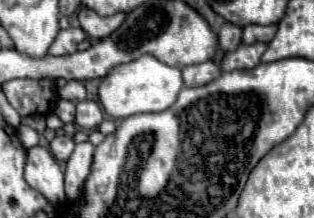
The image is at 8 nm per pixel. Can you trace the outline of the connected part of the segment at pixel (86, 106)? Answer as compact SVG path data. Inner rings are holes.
M82 100L76 104L76 124L84 130L94 130L100 126L102 122L102 110L98 106L98 102L92 102L92 100Z

